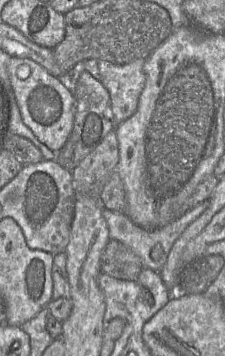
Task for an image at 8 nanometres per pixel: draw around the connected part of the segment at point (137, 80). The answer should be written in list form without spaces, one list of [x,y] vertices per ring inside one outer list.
[[[137,59],[123,65],[98,60],[100,82],[110,94],[116,125],[130,118],[137,110],[146,82],[145,60]]]

